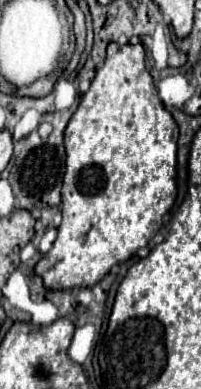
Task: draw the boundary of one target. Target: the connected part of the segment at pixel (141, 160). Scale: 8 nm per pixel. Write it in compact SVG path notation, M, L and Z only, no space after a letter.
M112 42L108 46L108 56L106 56L104 64L96 70L96 76L90 84L90 90L86 94L82 94L80 104L66 126L66 136L64 136L66 174L64 174L64 186L62 186L62 224L58 228L58 238L56 238L54 246L36 264L36 274L44 280L44 286L48 290L70 290L70 288L94 286L110 272L110 268L114 264L132 258L138 248L144 248L150 242L150 238L160 230L164 214L172 208L172 204L176 200L176 142L178 142L178 126L176 126L172 114L162 106L162 102L158 98L158 92L154 88L154 80L146 68L146 52L144 52L142 44L118 46L116 42Z

